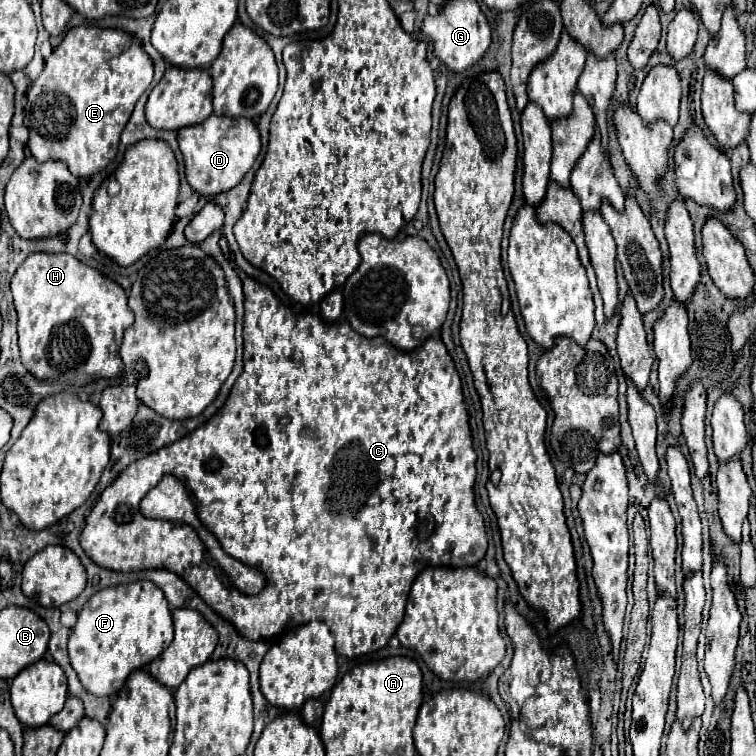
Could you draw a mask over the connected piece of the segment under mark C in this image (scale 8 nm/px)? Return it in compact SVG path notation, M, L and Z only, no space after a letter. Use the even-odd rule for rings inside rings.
M239 271L239 277L243 281L245 289L245 323L243 323L243 339L245 339L245 353L243 353L243 373L235 381L229 399L221 407L219 413L215 413L207 423L203 423L199 429L191 431L183 439L143 457L131 463L127 469L119 473L119 477L101 493L97 499L95 507L91 509L85 527L81 531L81 547L89 555L93 563L99 567L107 567L111 571L143 571L143 569L167 569L177 573L185 583L189 583L201 599L213 607L223 619L231 621L233 627L251 641L265 641L277 635L287 633L291 627L297 627L299 623L311 621L313 619L313 609L315 615L327 623L329 631L335 637L335 651L345 657L359 657L371 651L377 651L389 643L393 633L397 631L399 623L403 621L405 615L405 603L411 591L411 583L423 571L427 565L447 565L447 567L469 567L477 565L487 551L487 533L485 533L485 523L481 513L475 507L475 495L473 495L473 485L475 485L475 449L473 449L473 439L471 439L471 429L469 429L469 413L463 401L463 391L461 391L461 379L459 373L439 337L427 339L419 349L415 351L403 351L393 345L389 345L381 337L367 339L359 335L357 331L351 329L347 321L335 321L335 323L325 323L315 315L293 315L289 307L285 307L273 291L249 277L247 273ZM171 471L179 481L185 483L185 487L191 489L193 497L197 497L197 513L203 525L219 539L223 551L231 555L233 559L257 567L263 571L267 585L259 595L235 595L227 591L223 581L219 579L217 571L209 565L205 547L197 535L197 531L187 525L187 523L171 523L171 521L157 521L157 519L147 519L139 511L141 499L151 491L153 485L161 481L161 477Z

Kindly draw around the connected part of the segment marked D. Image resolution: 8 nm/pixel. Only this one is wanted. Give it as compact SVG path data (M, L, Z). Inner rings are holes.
M211 115L203 123L183 127L177 133L179 133L177 135L179 149L185 159L187 181L193 187L193 191L205 197L215 197L219 193L233 189L243 179L243 175L251 169L251 165L255 163L261 151L257 125L247 117Z

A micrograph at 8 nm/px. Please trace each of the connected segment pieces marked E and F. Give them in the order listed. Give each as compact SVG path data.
M73 27L67 31L59 47L45 61L45 69L31 83L25 103L25 127L29 129L27 147L37 161L57 159L67 163L75 177L91 177L103 171L117 155L119 137L127 125L137 99L153 79L151 57L135 41L133 35L121 29Z
M149 581L115 585L95 593L81 609L69 637L69 657L83 687L99 697L109 697L123 687L127 675L151 663L173 639L169 603Z

